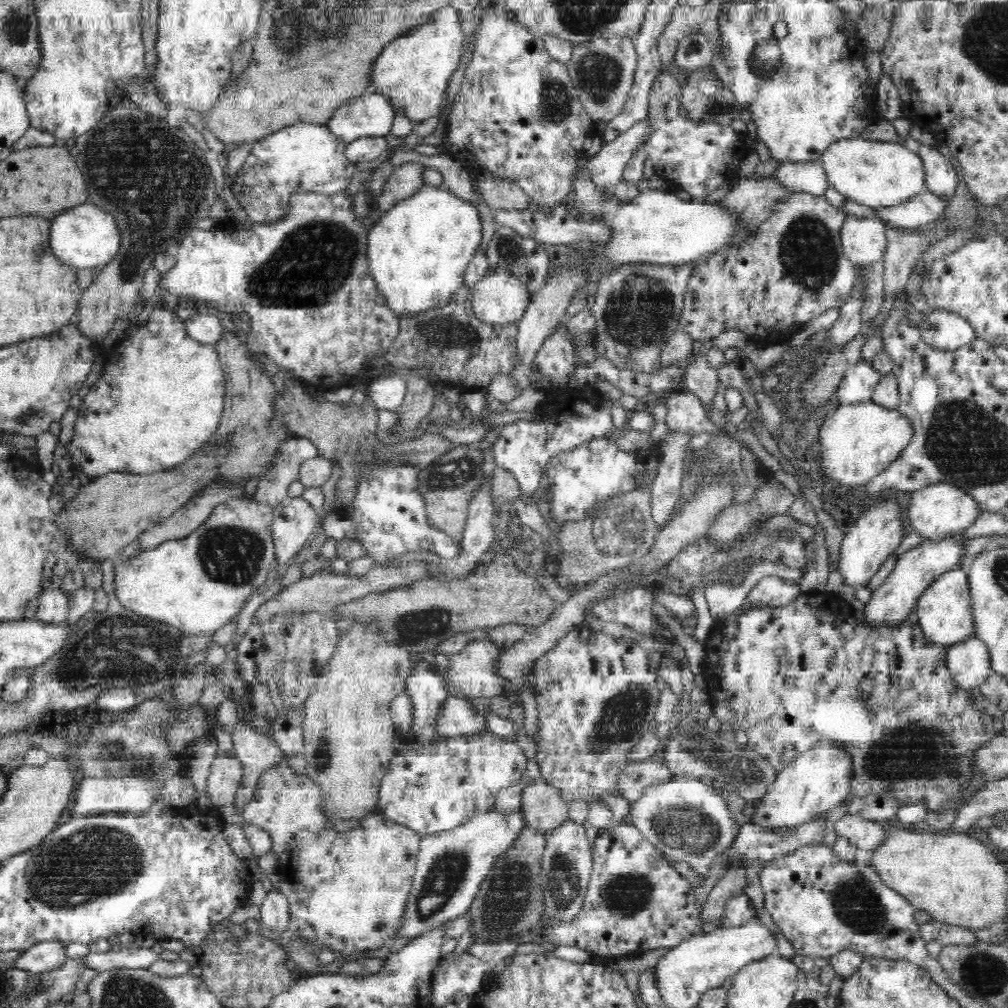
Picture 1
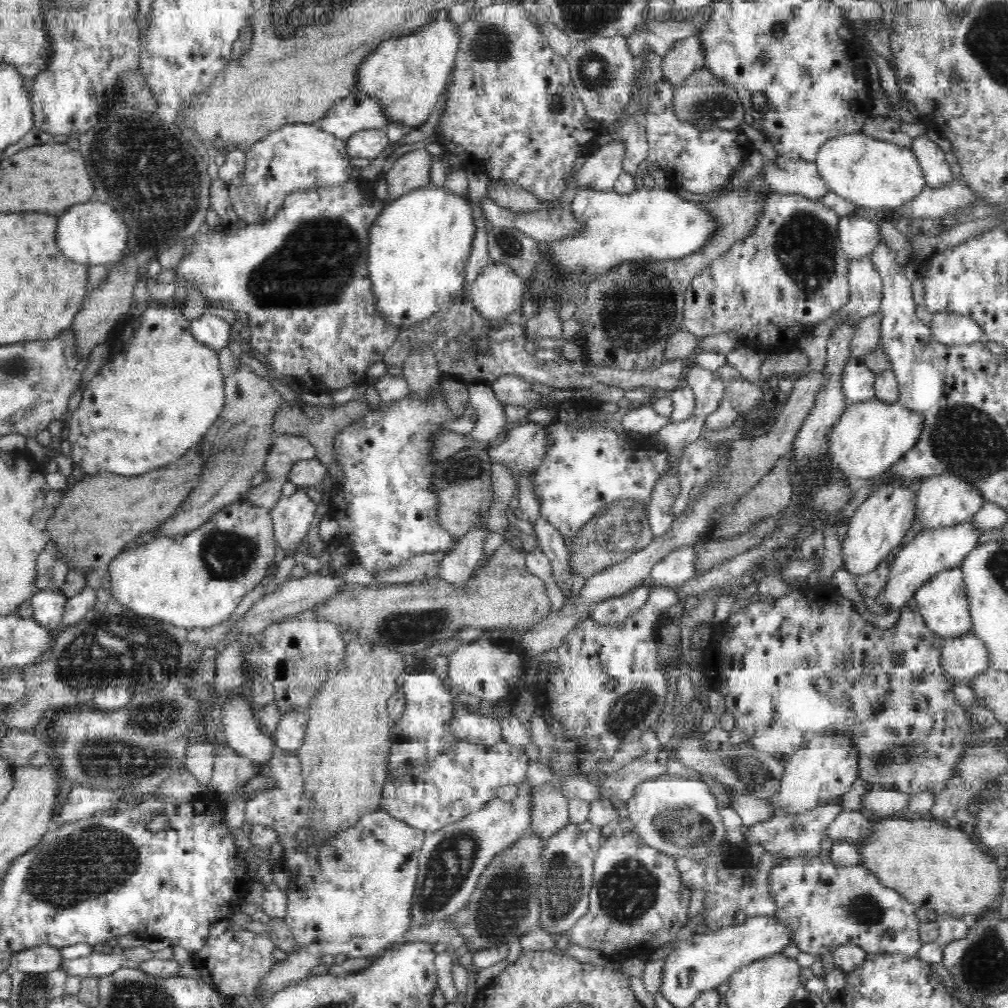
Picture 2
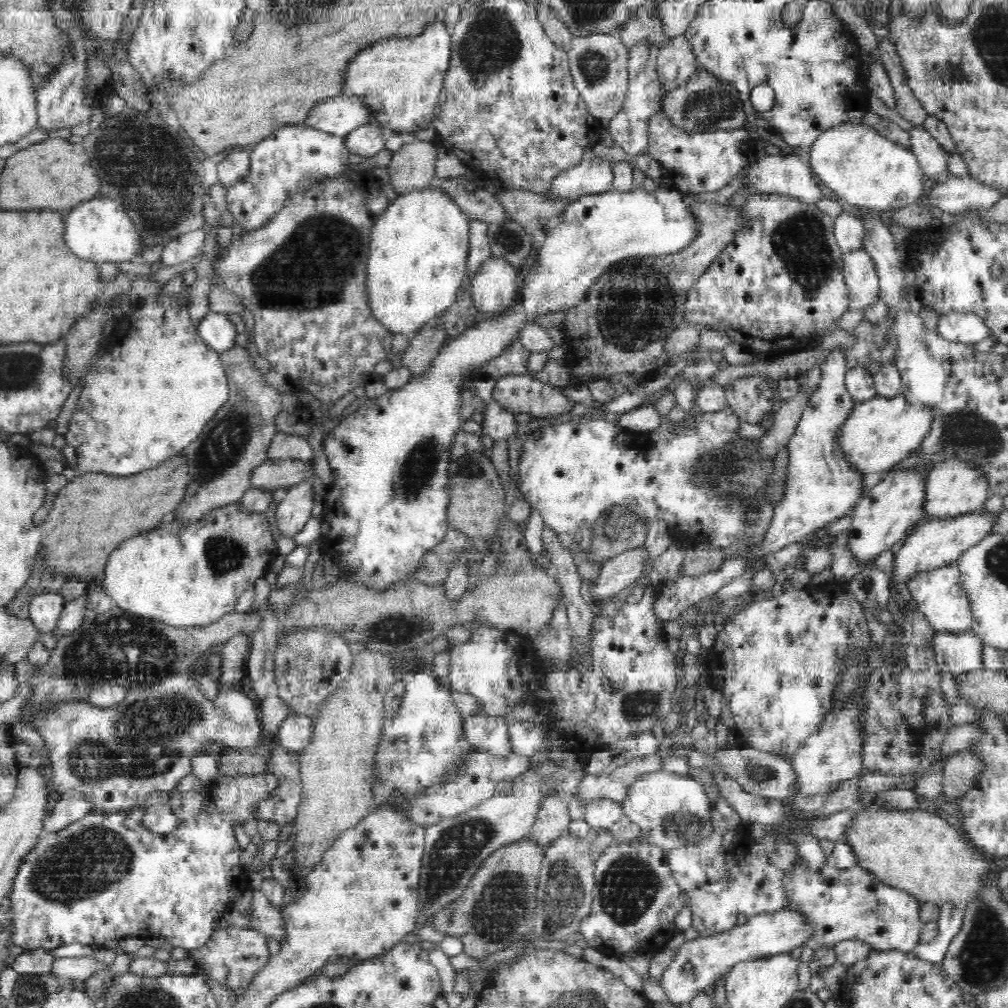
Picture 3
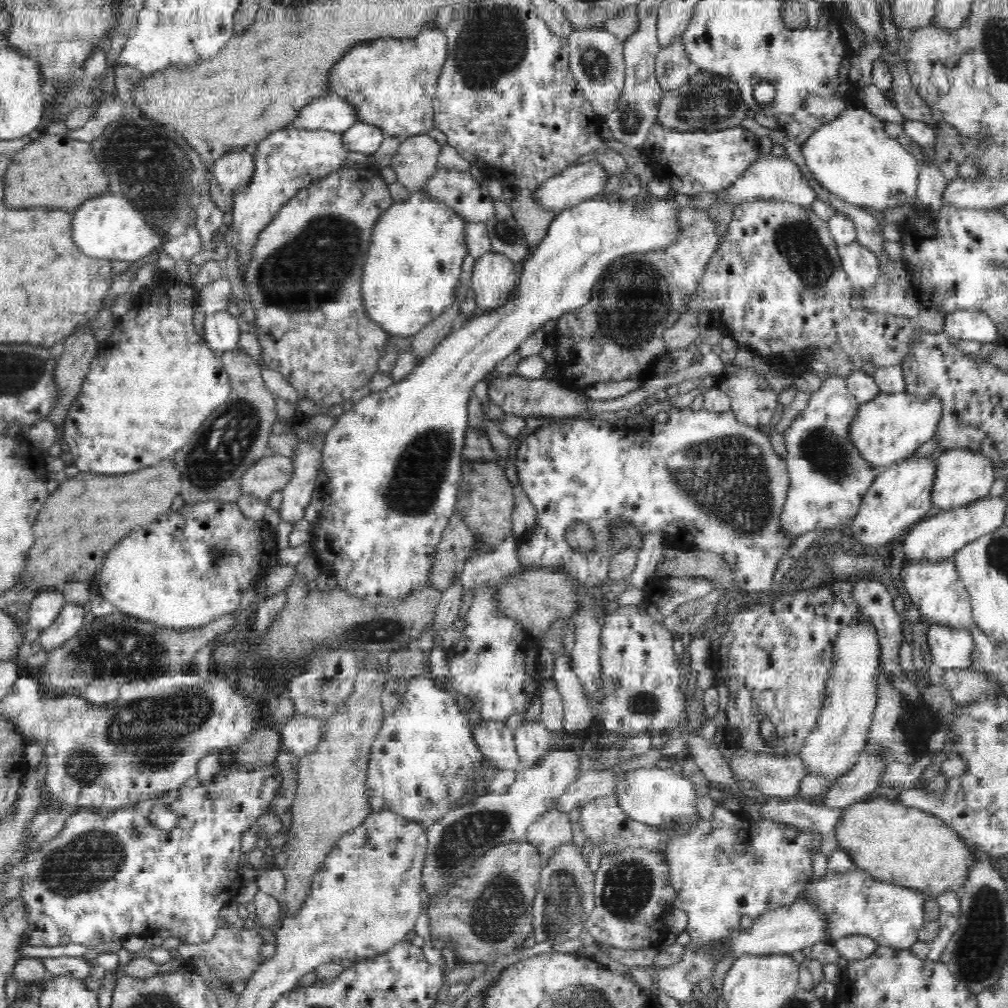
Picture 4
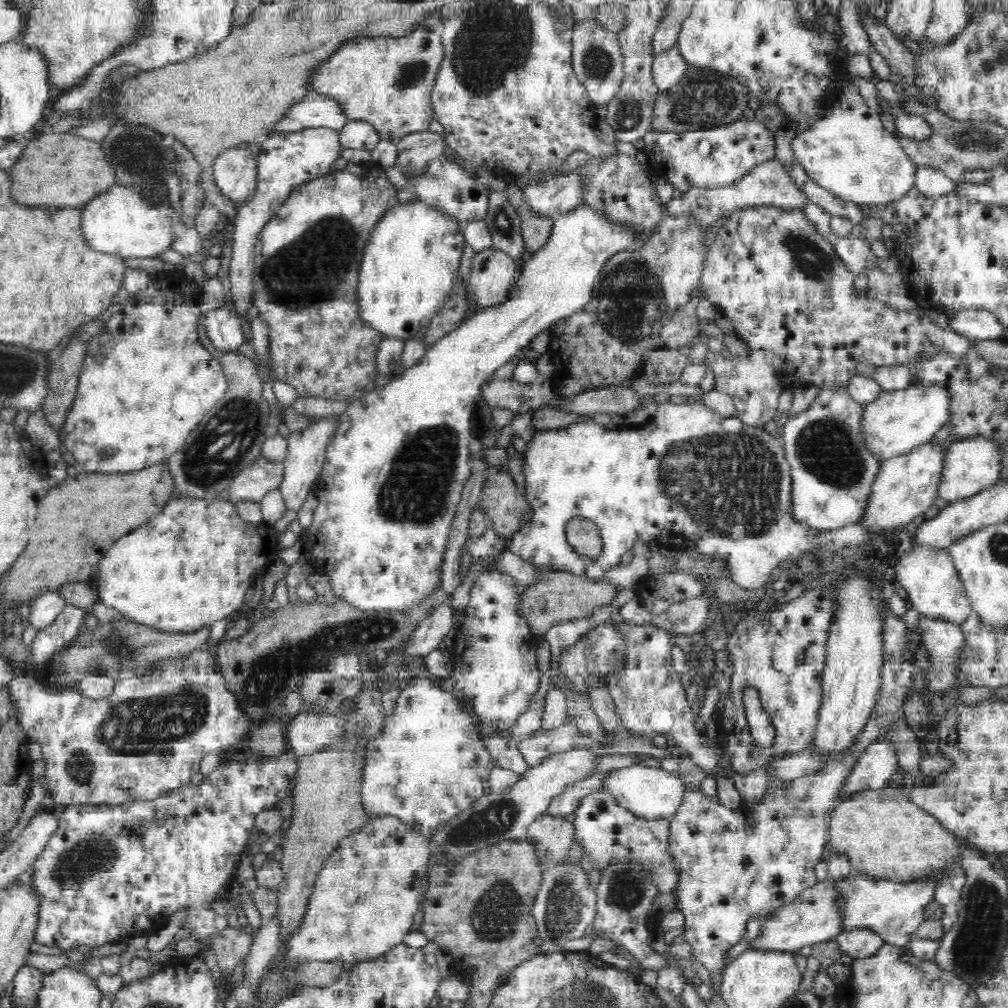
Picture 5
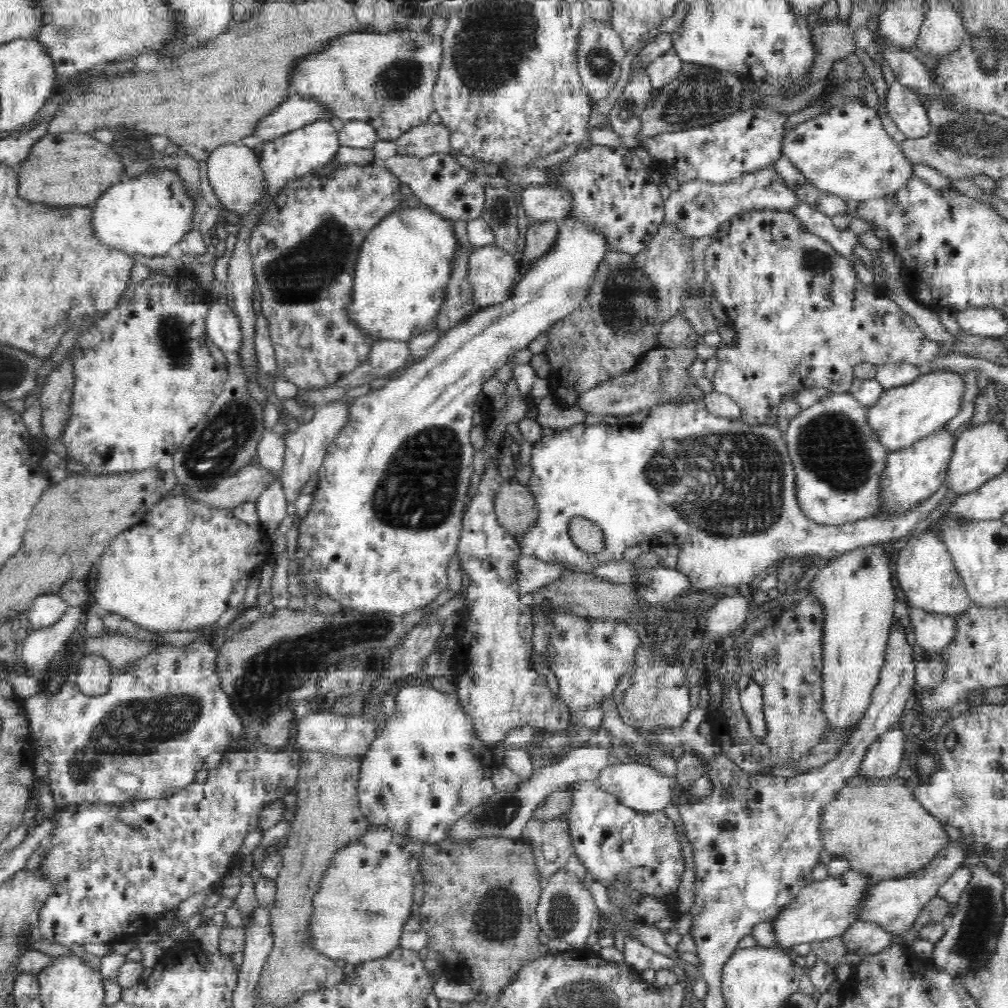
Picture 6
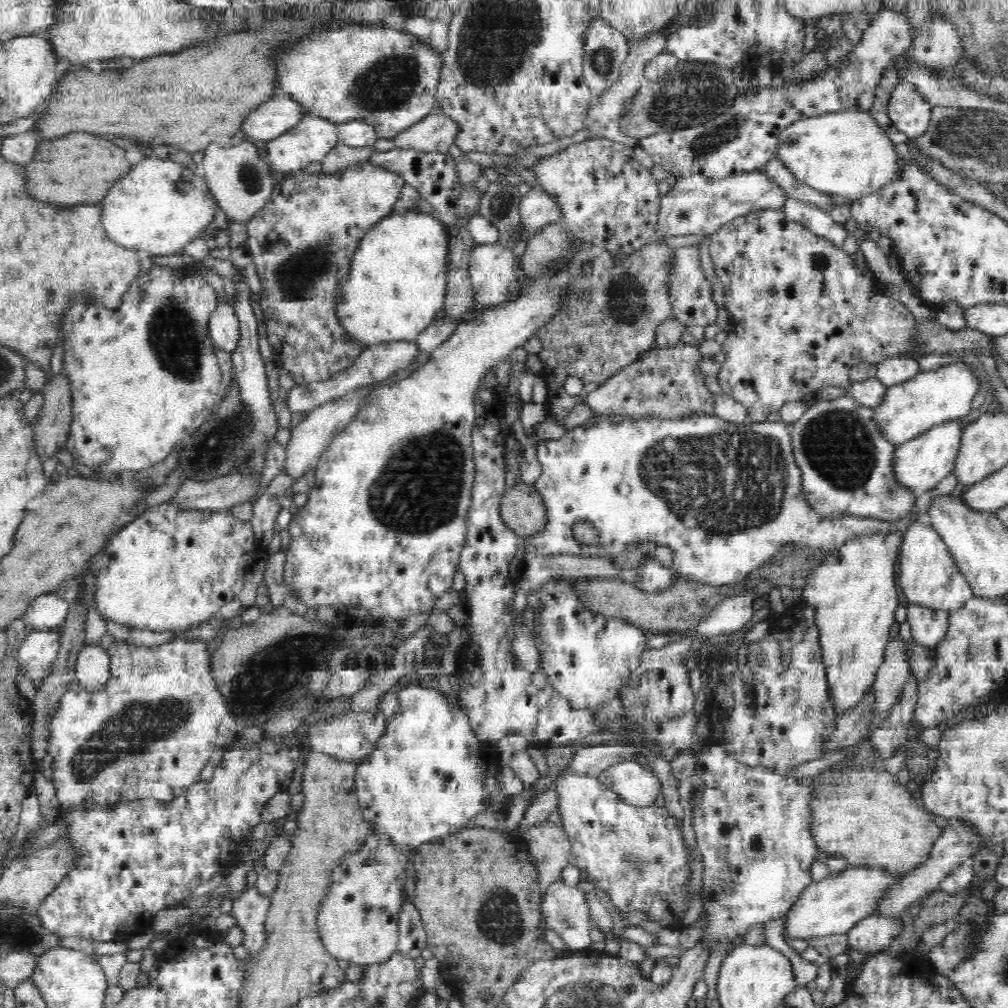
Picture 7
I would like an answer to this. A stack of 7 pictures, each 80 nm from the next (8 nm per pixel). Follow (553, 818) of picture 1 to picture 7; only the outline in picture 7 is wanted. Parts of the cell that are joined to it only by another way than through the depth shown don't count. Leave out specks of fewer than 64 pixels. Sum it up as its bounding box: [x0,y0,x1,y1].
[518,822,571,928]

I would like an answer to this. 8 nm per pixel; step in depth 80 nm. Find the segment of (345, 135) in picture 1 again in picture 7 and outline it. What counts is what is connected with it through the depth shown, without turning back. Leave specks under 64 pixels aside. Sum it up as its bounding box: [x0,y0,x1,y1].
[240,92,304,141]

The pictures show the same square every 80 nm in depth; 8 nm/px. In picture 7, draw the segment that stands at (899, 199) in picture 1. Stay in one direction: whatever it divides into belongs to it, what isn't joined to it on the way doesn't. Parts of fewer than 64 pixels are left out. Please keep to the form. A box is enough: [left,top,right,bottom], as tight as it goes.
[772,109,902,201]

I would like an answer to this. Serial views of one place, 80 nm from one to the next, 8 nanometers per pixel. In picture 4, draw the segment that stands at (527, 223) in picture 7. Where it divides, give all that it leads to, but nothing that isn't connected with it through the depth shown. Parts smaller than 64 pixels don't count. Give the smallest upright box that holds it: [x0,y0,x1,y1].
[530,160,604,216]

